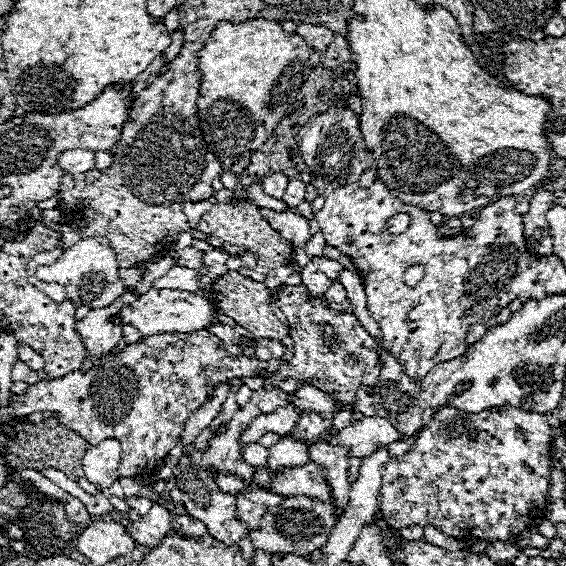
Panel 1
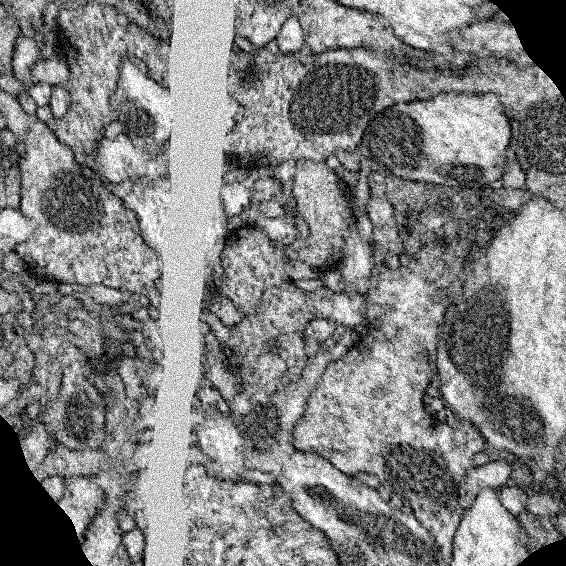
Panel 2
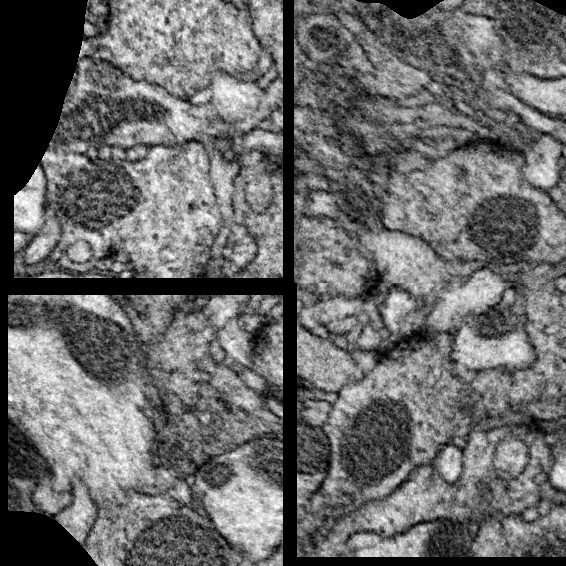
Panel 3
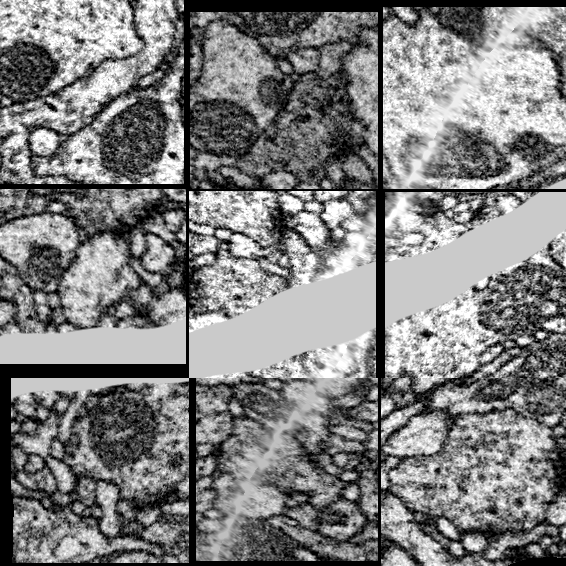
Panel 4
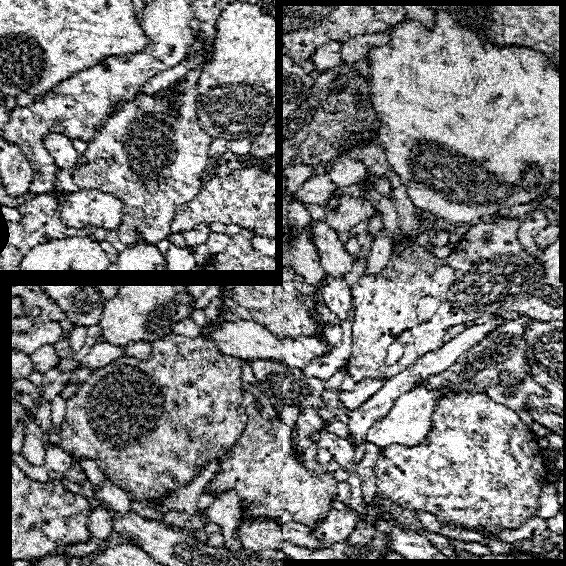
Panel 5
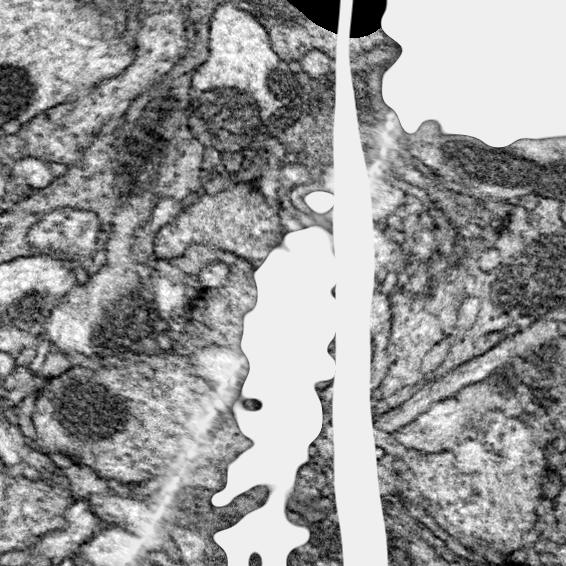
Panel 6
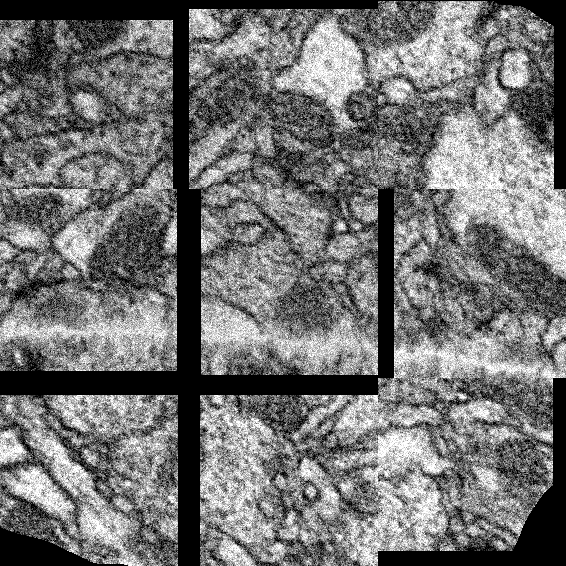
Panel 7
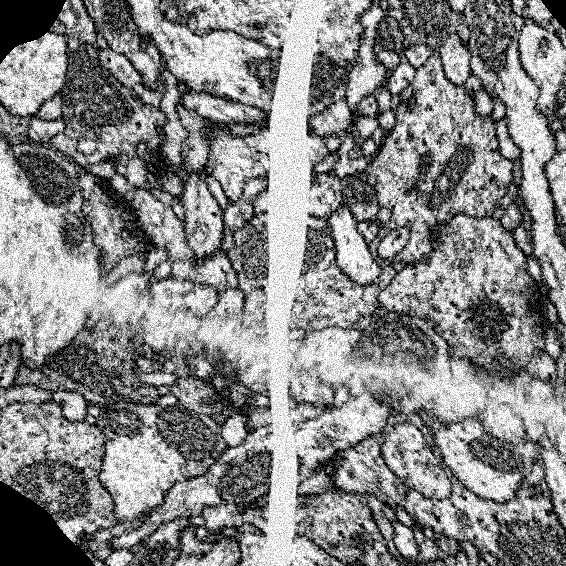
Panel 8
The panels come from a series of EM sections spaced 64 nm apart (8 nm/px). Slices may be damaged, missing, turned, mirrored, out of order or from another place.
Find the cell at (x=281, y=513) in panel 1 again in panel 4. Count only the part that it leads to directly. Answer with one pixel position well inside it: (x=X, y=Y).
(x=340, y=521)

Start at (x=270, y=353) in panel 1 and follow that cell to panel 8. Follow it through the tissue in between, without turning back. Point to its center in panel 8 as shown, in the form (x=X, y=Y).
(x=324, y=196)

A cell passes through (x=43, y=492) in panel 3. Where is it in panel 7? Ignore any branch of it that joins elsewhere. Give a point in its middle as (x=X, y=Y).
(x=516, y=72)

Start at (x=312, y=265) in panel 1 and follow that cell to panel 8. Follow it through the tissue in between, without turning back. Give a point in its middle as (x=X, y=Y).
(x=128, y=290)

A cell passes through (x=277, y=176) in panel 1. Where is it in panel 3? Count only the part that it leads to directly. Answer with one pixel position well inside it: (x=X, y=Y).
(x=246, y=399)

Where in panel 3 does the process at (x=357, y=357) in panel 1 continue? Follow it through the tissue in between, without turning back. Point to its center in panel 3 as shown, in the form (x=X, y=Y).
(x=276, y=228)

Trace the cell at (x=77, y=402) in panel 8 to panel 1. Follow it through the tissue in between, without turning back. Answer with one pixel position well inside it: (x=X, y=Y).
(x=321, y=37)

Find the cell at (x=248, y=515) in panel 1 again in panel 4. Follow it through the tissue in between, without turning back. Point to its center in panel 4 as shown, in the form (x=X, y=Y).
(x=305, y=514)

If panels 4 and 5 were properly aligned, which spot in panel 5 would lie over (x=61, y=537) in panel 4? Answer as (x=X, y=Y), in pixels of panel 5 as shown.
(x=47, y=517)

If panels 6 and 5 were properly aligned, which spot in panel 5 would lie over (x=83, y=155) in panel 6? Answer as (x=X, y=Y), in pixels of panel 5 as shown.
(x=101, y=135)

